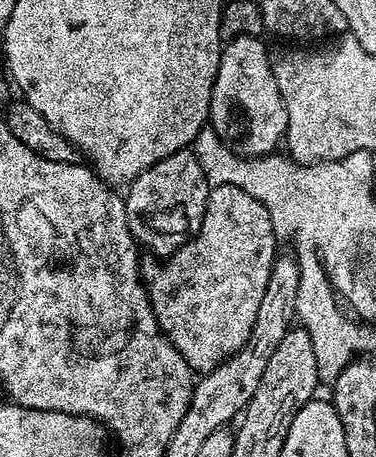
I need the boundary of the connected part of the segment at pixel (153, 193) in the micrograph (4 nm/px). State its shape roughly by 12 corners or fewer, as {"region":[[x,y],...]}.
{"region":[[191,150],[127,184],[130,233],[167,257],[202,225],[210,184]]}

